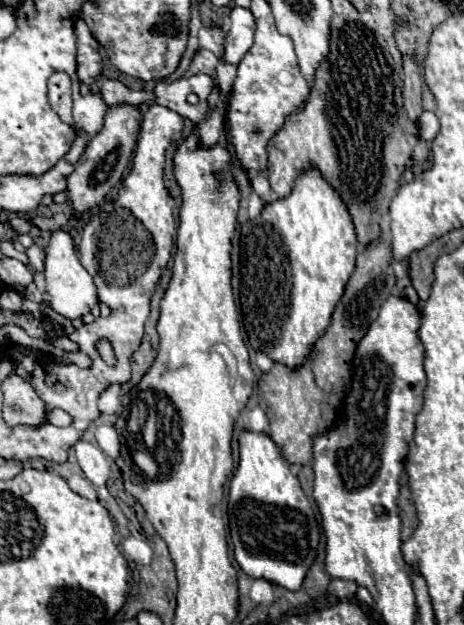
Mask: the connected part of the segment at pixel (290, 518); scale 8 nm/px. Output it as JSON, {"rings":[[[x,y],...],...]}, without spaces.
{"rings":[[[241,431],[239,433],[239,467],[231,479],[231,485],[229,485],[229,531],[231,531],[231,541],[233,541],[233,553],[235,553],[235,561],[239,563],[239,567],[249,575],[249,577],[255,577],[255,579],[267,579],[269,583],[275,583],[287,591],[297,591],[307,575],[307,571],[311,569],[313,561],[315,561],[315,555],[317,555],[317,545],[319,545],[319,525],[315,521],[315,511],[311,507],[311,503],[307,501],[305,493],[301,491],[299,487],[299,479],[297,475],[291,473],[291,467],[287,463],[287,459],[281,455],[281,449],[275,445],[275,441],[267,435],[267,433],[255,433],[255,431]]]}

